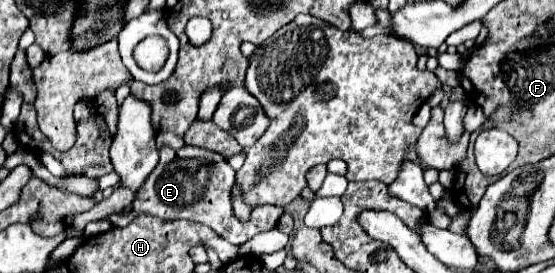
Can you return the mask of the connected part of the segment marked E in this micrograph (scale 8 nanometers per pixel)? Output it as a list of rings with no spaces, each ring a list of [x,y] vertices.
[[[166,145],[160,147],[160,161],[156,169],[148,175],[148,181],[144,181],[144,187],[136,193],[136,199],[132,203],[132,211],[128,215],[106,215],[104,219],[112,223],[112,227],[126,227],[136,215],[146,213],[160,219],[186,219],[196,221],[202,225],[208,225],[212,231],[216,231],[220,237],[228,239],[234,245],[242,245],[254,235],[274,229],[280,215],[284,213],[282,207],[274,205],[260,205],[252,209],[252,215],[248,221],[240,221],[232,211],[232,185],[234,185],[234,169],[228,165],[228,161],[218,155],[218,165],[214,169],[204,169],[204,183],[192,183],[190,177],[194,177],[198,171],[194,169],[176,169],[174,165],[180,159],[196,161],[198,153],[180,153],[176,149],[170,149]]]

